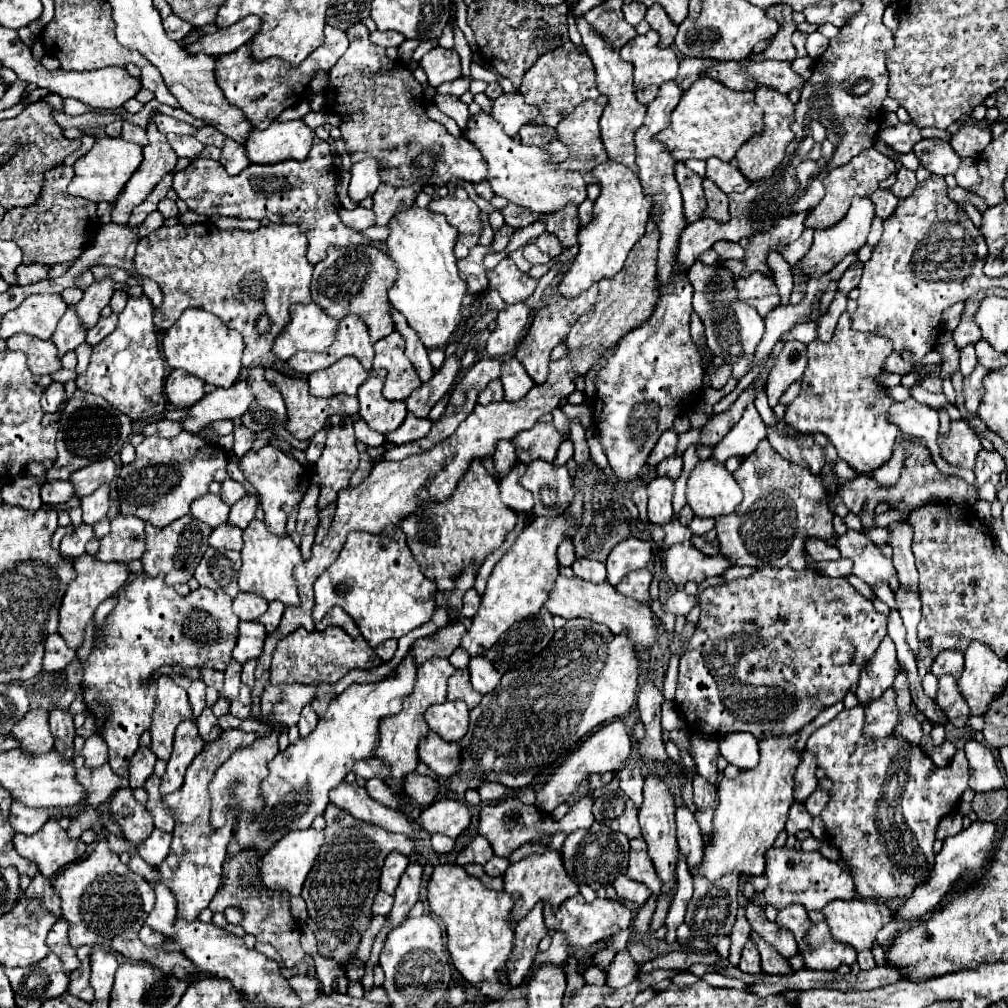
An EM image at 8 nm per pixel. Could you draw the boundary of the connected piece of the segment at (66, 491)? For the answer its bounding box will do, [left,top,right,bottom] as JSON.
[40,481,74,503]

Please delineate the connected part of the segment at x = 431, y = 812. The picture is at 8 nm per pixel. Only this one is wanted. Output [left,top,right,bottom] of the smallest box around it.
[416,799,470,839]

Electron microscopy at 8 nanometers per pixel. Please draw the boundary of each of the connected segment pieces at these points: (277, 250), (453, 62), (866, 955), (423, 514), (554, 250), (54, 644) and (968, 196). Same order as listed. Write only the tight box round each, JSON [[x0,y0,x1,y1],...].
[[134,223,312,367],[420,47,462,87],[857,950,876,971],[400,459,518,591],[536,233,564,257],[42,633,76,673],[948,186,988,214]]

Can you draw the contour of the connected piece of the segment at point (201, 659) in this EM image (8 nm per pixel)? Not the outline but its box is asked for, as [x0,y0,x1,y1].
[82,573,240,777]

